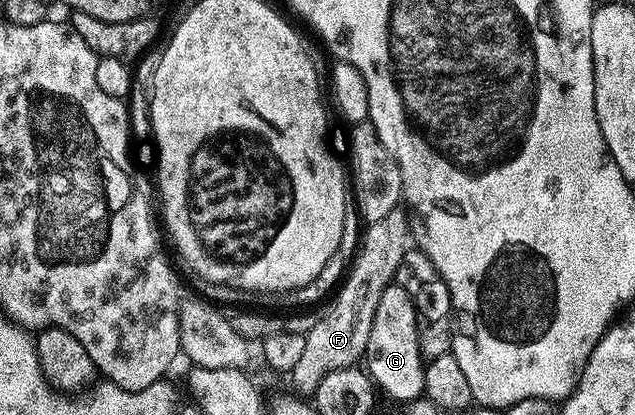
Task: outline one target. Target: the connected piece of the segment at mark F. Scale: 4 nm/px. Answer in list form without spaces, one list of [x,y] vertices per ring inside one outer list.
[[[398,208],[387,212],[387,216],[383,216],[383,220],[375,220],[364,227],[359,238],[357,253],[351,263],[351,269],[346,273],[339,289],[332,295],[331,301],[324,307],[326,310],[320,311],[319,324],[315,324],[315,328],[311,328],[311,332],[304,334],[305,343],[302,356],[299,364],[295,364],[295,368],[291,372],[293,384],[301,393],[309,394],[309,396],[316,395],[323,376],[327,376],[339,368],[357,366],[364,359],[367,336],[371,336],[371,324],[375,320],[375,308],[379,308],[379,296],[383,296],[386,288],[396,279],[399,264],[410,248],[411,218],[404,209]]]

